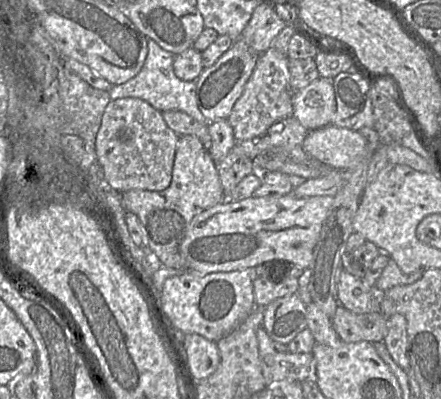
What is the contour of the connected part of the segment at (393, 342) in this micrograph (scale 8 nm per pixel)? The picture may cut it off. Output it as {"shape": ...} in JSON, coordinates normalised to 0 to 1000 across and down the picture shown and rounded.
{"shape":[[[905,784],[880,794],[880,832],[871,860],[896,905],[918,930],[930,925],[923,802]]]}

